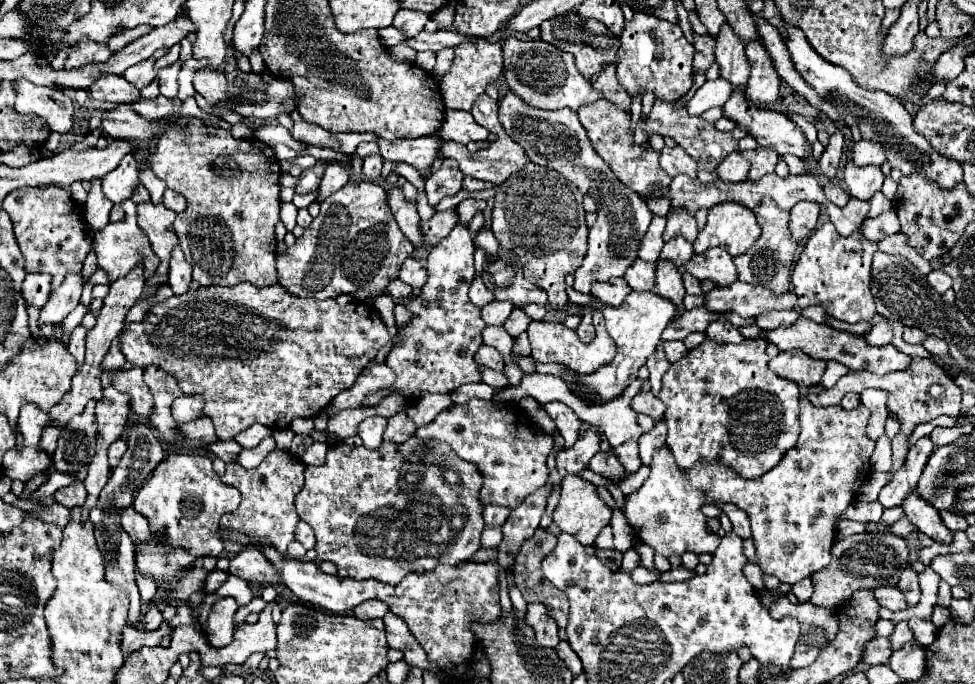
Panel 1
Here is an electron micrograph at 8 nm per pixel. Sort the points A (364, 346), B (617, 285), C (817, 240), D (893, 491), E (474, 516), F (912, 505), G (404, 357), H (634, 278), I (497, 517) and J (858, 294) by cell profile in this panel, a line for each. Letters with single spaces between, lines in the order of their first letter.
A
B
C J
D
E
F
G
H
I

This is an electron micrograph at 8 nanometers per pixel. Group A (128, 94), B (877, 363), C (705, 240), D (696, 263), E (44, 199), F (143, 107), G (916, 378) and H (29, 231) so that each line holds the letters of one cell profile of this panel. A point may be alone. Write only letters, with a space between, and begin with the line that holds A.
A
B
C
D
E H
F
G

